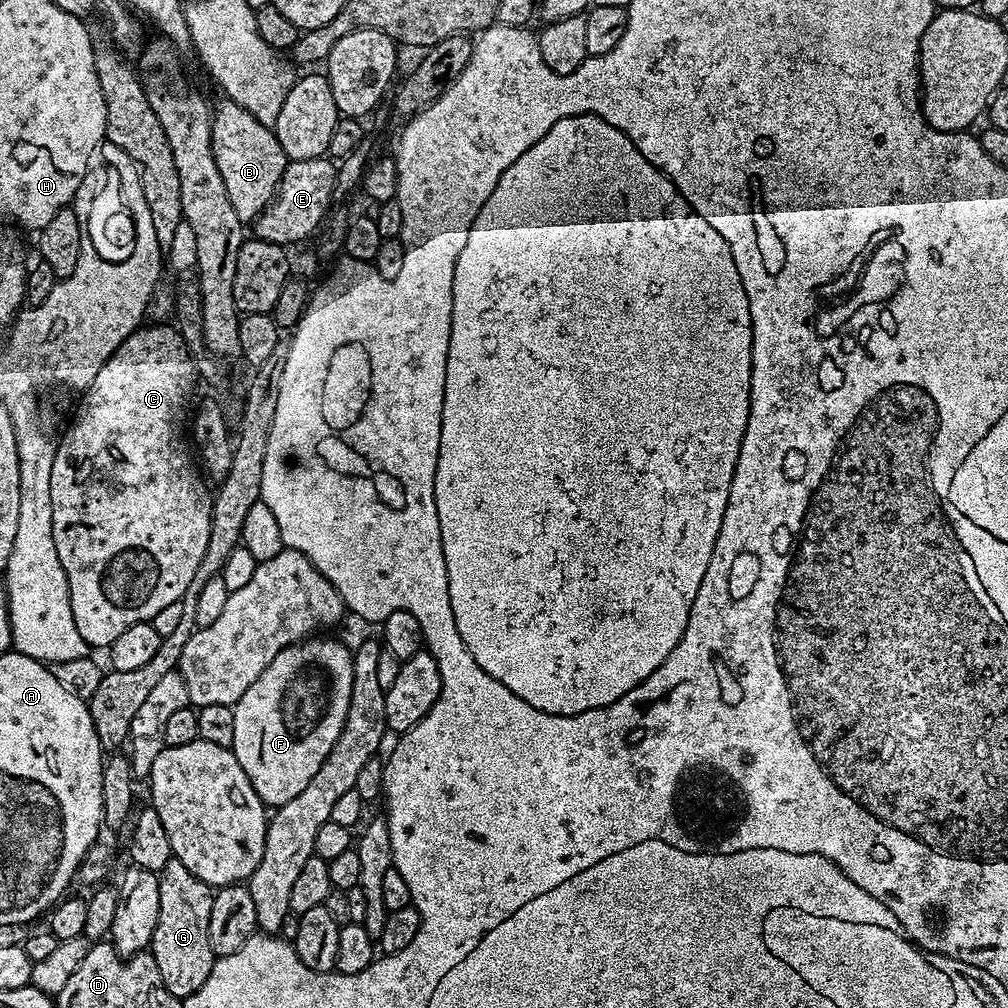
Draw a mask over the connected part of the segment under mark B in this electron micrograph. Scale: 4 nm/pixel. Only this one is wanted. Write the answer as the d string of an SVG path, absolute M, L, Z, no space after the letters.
M224 102L221 108L215 109L212 117L212 149L214 160L218 162L218 174L222 174L222 182L226 182L226 194L230 194L234 214L238 214L242 221L255 221L276 195L276 188L289 161L275 131L269 125L258 122L258 118L242 106Z

